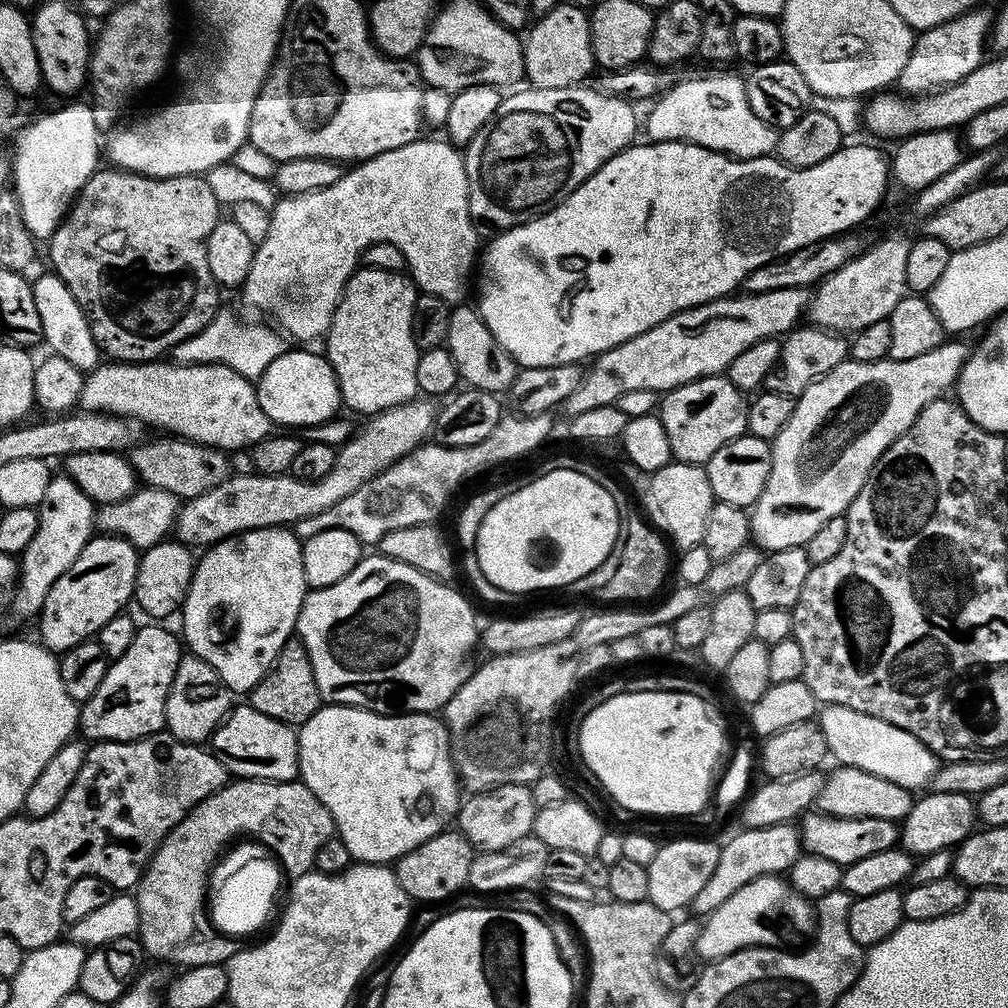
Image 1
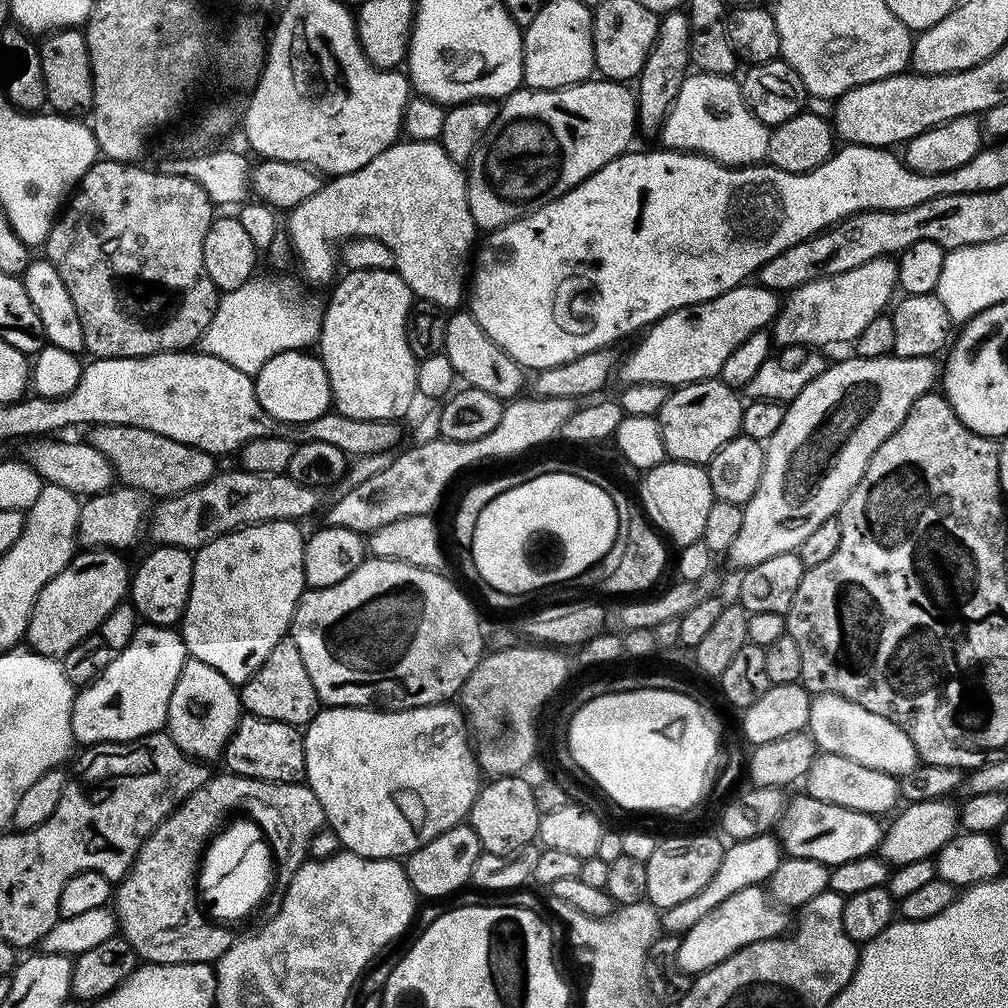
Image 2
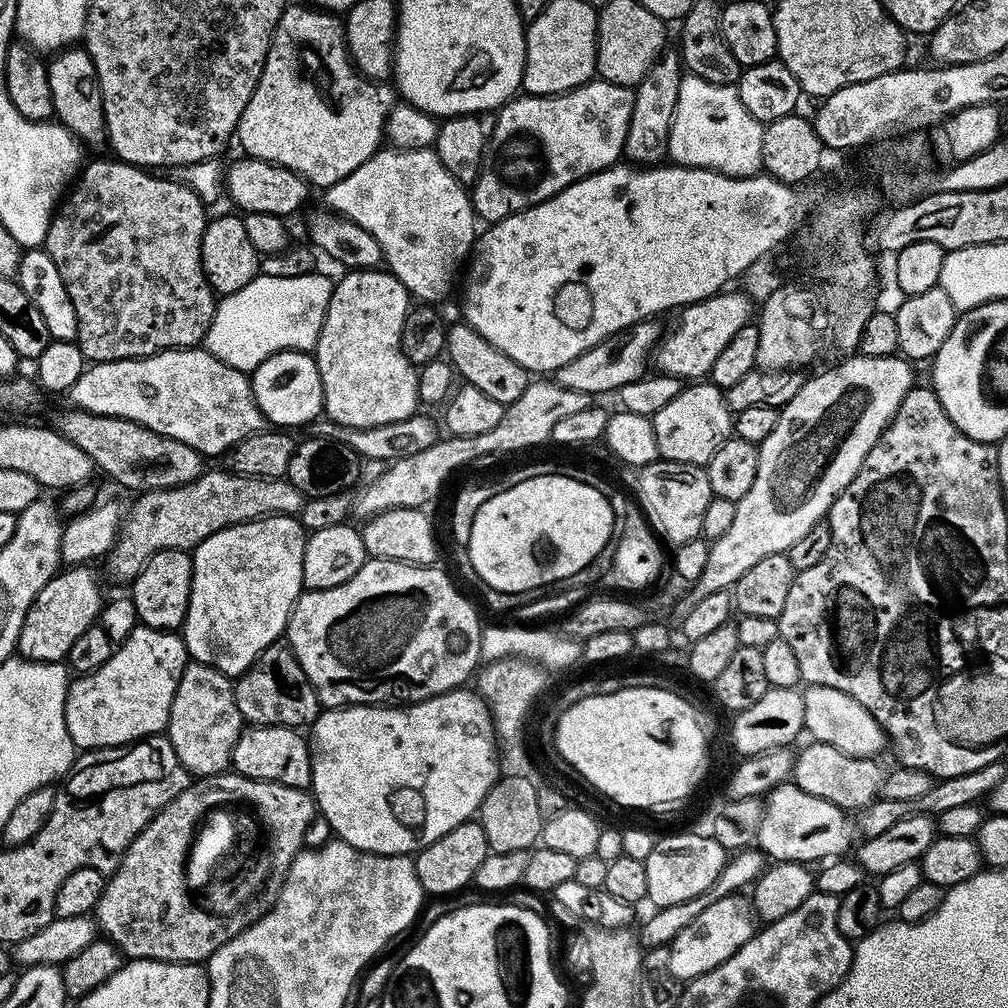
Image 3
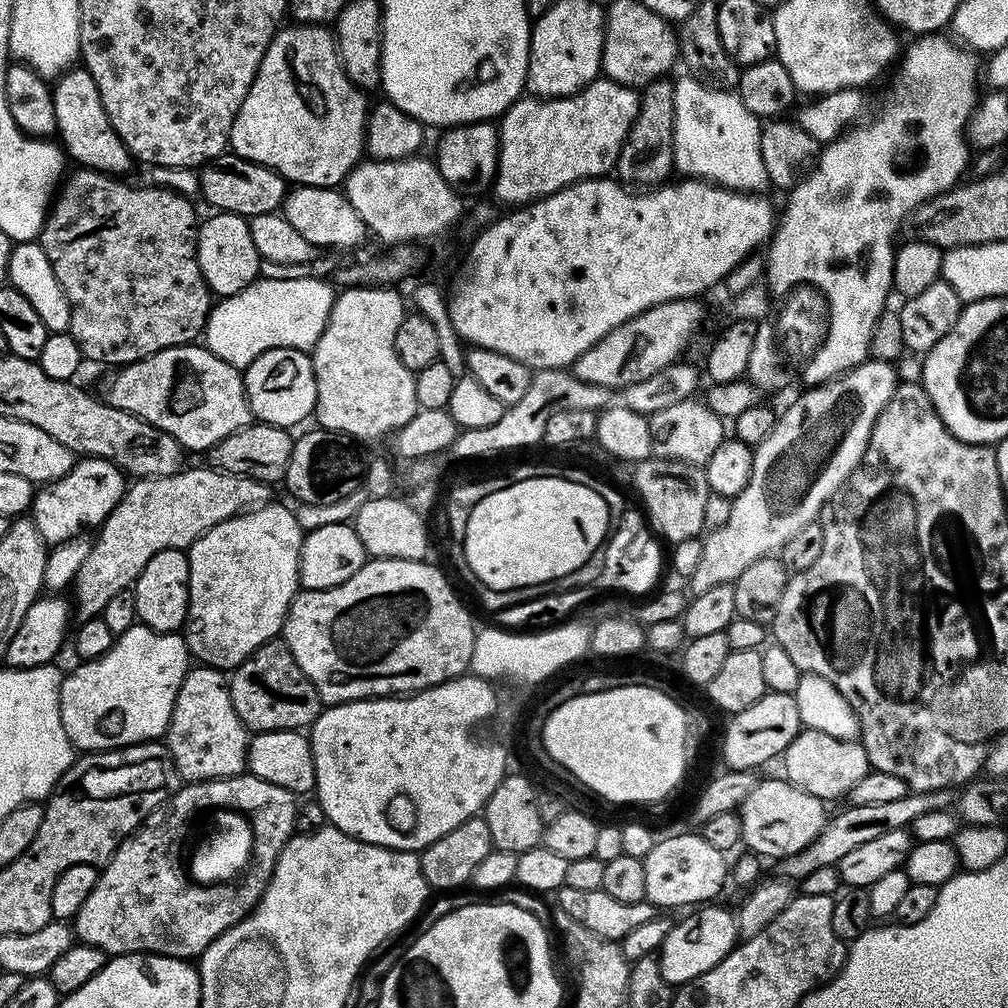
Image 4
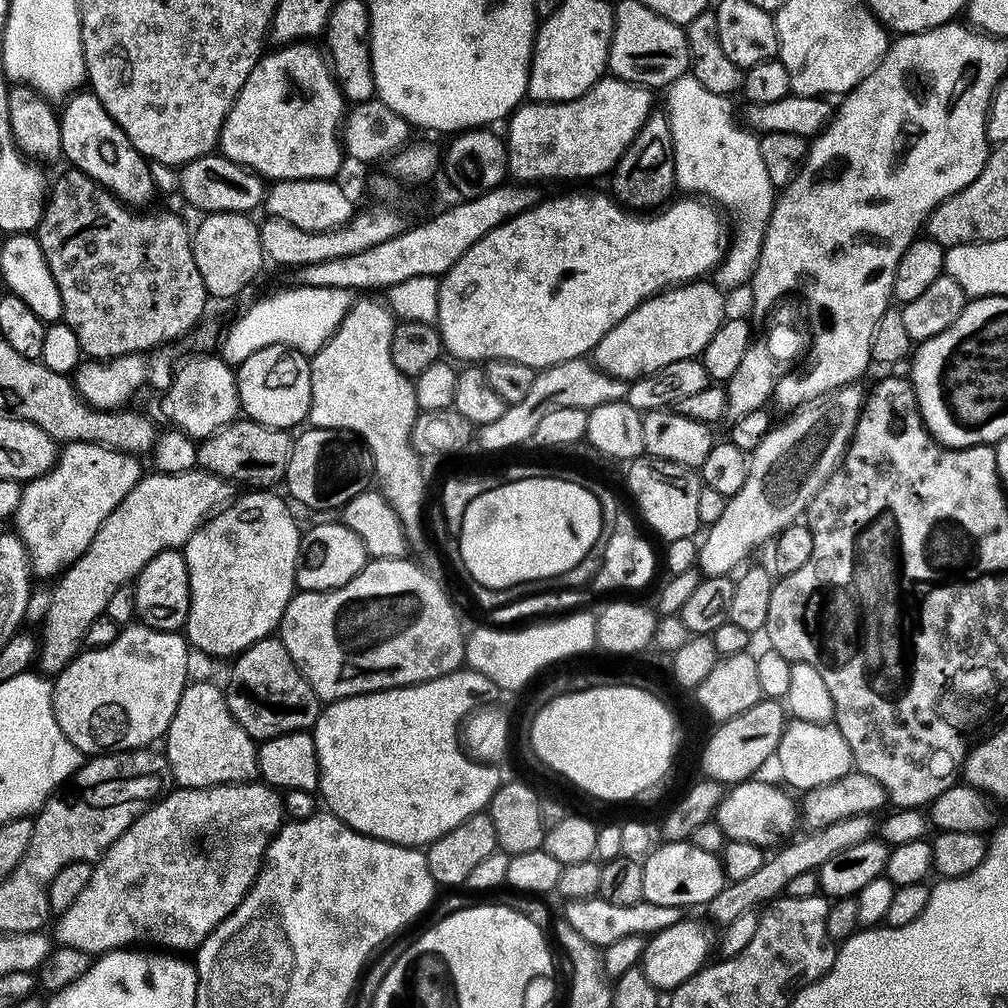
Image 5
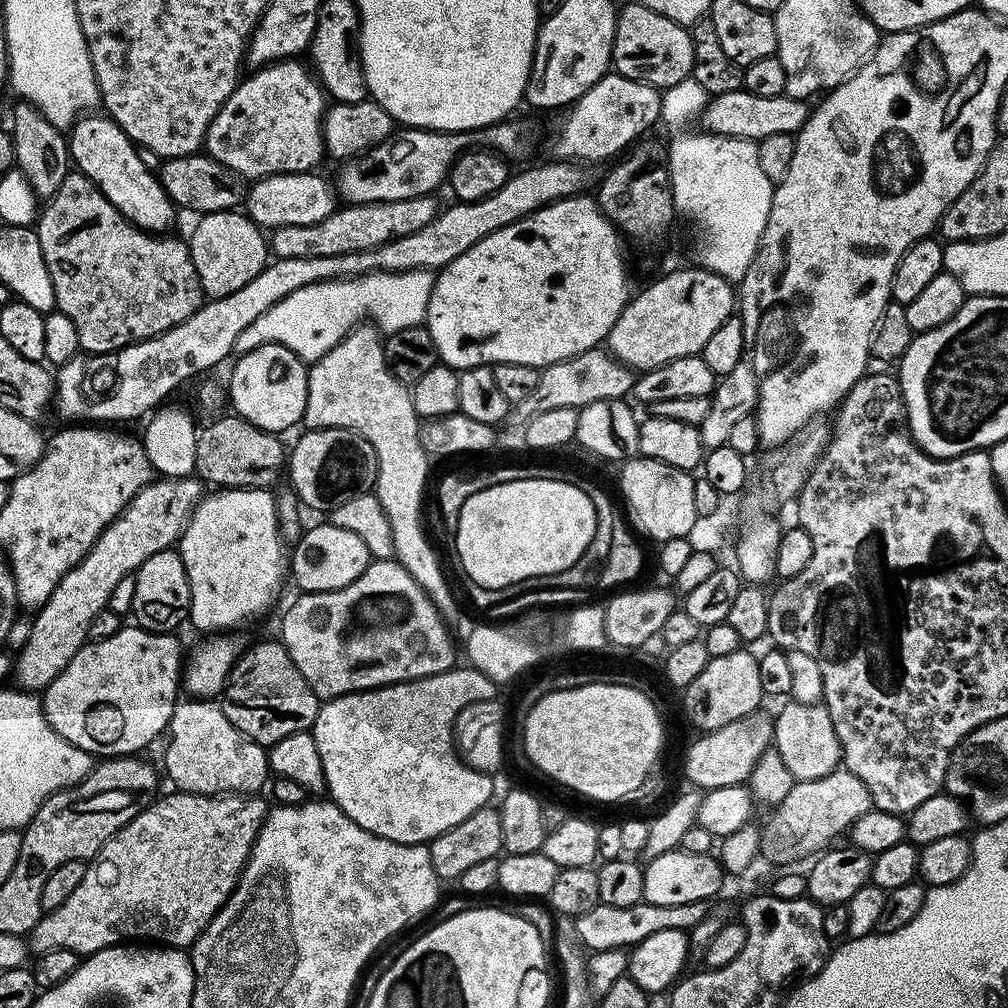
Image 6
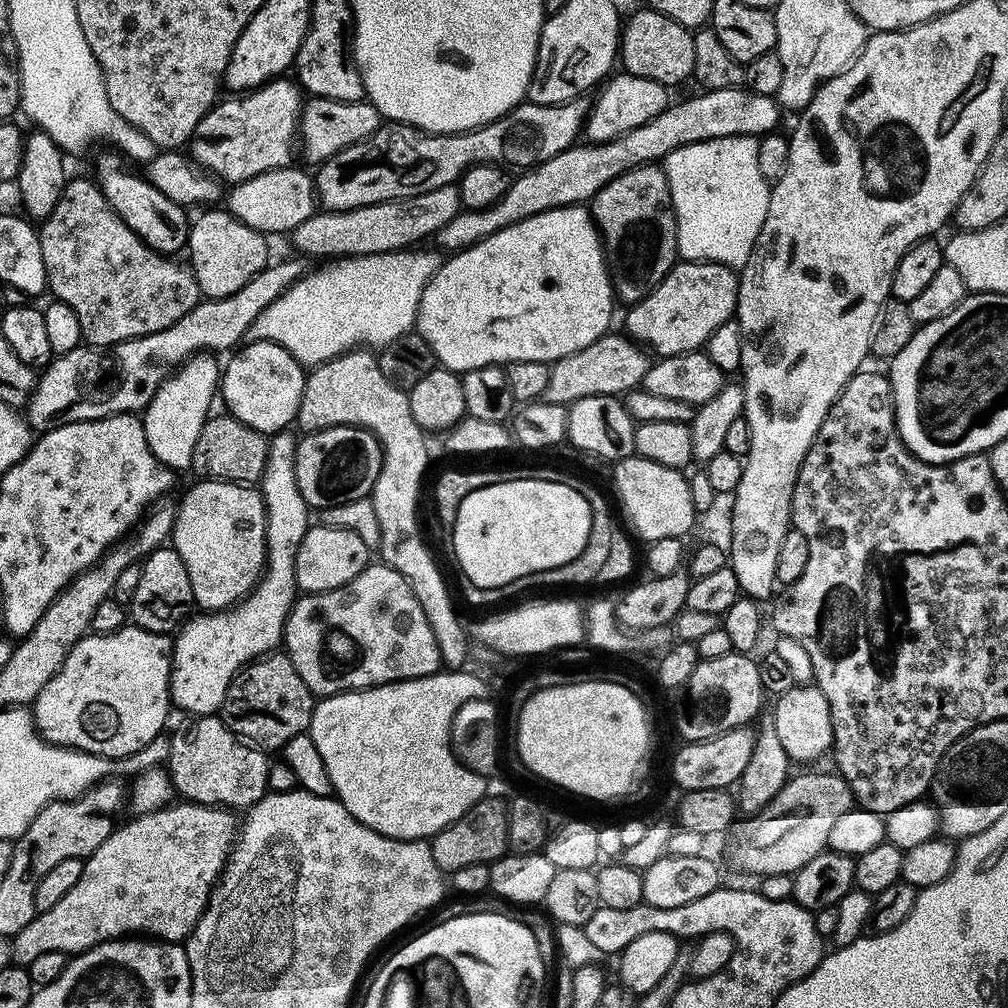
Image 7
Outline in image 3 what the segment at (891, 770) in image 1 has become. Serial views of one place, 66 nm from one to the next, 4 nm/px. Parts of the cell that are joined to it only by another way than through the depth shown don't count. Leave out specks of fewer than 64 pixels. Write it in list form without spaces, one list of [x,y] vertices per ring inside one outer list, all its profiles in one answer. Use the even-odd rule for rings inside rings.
[[[817,684],[805,687],[804,727],[807,735],[817,744],[829,744],[851,756],[865,758],[879,757],[879,752],[886,748],[886,733],[876,719],[869,714],[866,706],[854,702],[850,694],[834,690],[830,686]]]

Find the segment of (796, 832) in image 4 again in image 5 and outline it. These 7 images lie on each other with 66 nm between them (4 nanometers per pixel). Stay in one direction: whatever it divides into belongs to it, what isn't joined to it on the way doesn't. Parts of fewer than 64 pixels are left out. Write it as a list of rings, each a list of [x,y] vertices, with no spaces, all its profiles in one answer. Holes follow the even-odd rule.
[[[749,778],[733,785],[720,800],[714,817],[716,824],[723,830],[725,839],[747,841],[761,848],[768,848],[768,846],[772,848],[783,841],[786,838],[784,836],[788,835],[796,824],[798,826],[798,808],[797,805],[795,808],[793,800],[788,796],[790,794],[783,787],[780,788],[768,782],[762,782],[760,778]]]

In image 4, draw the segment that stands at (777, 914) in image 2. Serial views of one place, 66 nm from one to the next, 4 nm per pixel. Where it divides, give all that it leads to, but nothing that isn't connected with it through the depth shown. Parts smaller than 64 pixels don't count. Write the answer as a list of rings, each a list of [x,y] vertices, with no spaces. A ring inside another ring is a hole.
[[[700,906],[689,911],[685,920],[676,920],[673,923],[670,934],[662,942],[658,953],[662,978],[673,986],[688,984],[694,978],[706,974],[722,958],[730,955],[738,943],[738,929],[736,917],[724,908],[712,908],[716,906]]]

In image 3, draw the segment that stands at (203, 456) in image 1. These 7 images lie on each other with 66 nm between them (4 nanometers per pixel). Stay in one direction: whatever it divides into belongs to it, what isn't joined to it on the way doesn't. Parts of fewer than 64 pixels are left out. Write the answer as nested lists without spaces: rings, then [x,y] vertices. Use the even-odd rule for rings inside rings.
[[[72,406],[54,421],[57,432],[74,442],[78,450],[84,451],[97,469],[100,468],[116,484],[129,488],[132,494],[162,490],[194,482],[205,471],[206,460],[198,450],[166,438],[138,422],[126,418],[106,417],[102,414],[88,413],[84,409]]]

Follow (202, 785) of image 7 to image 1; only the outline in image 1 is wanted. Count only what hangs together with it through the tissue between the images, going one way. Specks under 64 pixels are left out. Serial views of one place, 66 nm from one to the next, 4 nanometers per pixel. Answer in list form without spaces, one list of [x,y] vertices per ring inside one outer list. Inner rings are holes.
[[[191,654],[181,655],[178,670],[174,670],[174,682],[166,697],[164,722],[166,730],[187,744],[203,745],[211,741],[216,728],[228,717],[234,707],[234,693],[218,678],[214,666]]]

